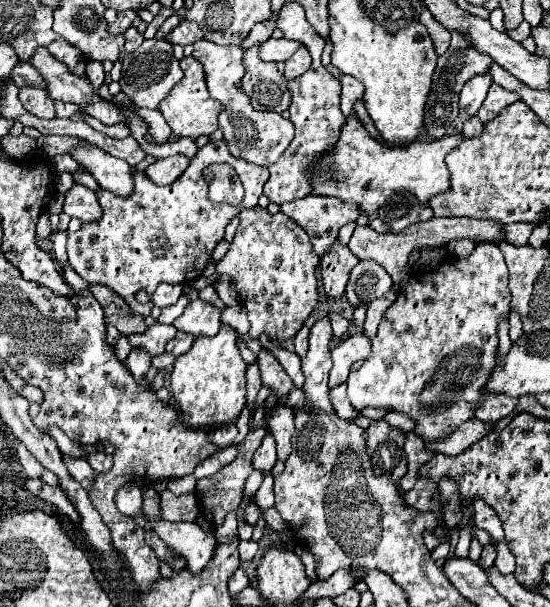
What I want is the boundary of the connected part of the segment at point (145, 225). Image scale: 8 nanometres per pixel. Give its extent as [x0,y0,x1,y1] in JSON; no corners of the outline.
[68,141,266,317]

